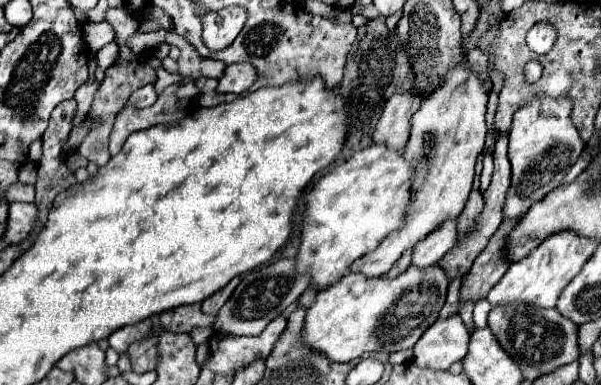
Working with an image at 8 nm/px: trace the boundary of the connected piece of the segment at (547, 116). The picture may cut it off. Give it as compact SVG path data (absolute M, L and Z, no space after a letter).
M537 95L529 105L521 107L513 115L509 131L509 161L513 165L511 187L505 197L503 215L517 219L529 211L533 203L543 199L547 193L559 187L571 165L579 159L585 143L571 121L571 99L569 97L545 97Z

